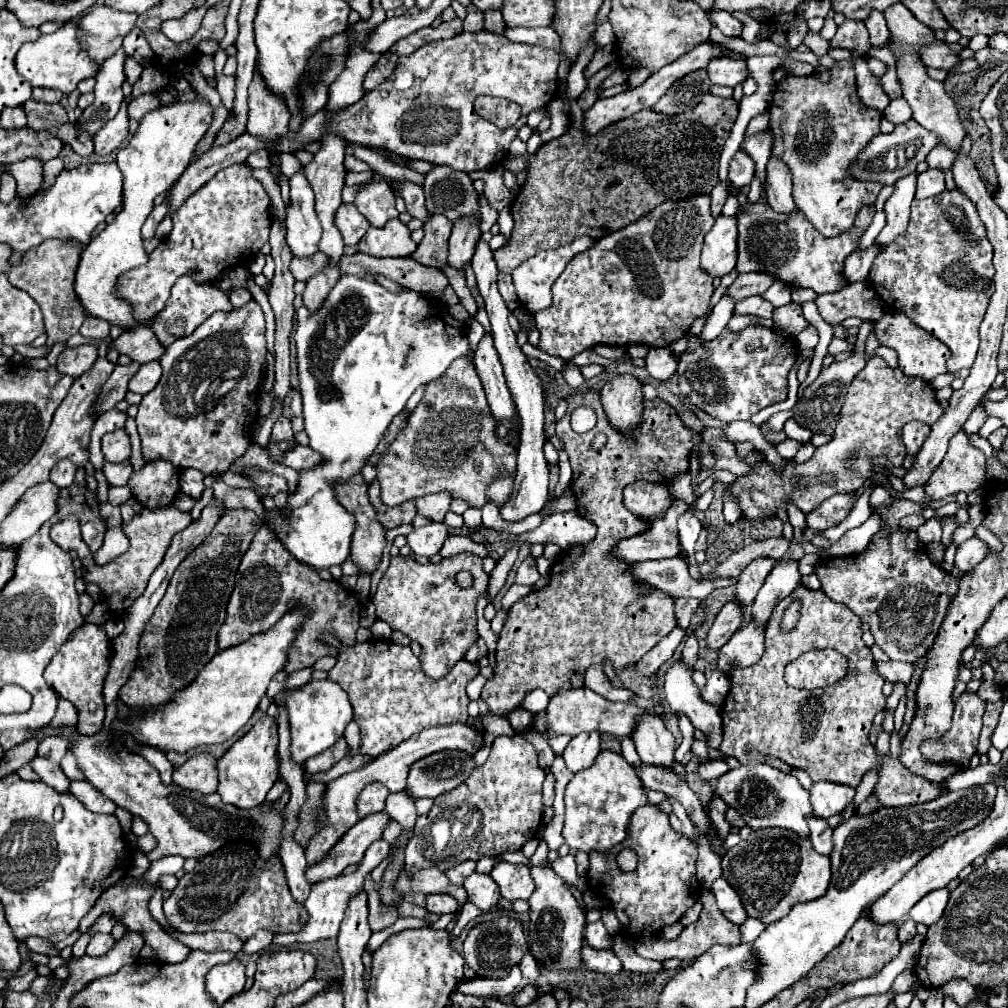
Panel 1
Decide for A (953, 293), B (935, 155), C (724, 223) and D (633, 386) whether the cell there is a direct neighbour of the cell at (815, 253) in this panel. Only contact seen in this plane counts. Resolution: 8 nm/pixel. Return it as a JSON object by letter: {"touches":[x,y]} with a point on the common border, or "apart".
{"A":"apart","B":"apart","C":{"touches":[736,241]},"D":"apart"}

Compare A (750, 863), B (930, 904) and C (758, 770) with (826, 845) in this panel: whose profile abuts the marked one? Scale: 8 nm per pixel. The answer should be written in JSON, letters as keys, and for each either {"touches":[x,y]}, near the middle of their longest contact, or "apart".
{"A":{"touches":[815,849]},"B":"apart","C":{"touches":[808,825]}}

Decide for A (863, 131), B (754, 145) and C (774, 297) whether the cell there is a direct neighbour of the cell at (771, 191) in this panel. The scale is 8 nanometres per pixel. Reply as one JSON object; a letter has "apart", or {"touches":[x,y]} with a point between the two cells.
{"A":{"touches":[791,177]},"B":{"touches":[764,178]},"C":"apart"}

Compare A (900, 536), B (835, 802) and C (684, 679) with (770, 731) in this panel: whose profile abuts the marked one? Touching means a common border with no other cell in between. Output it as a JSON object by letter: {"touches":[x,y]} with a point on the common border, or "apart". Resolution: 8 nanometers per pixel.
{"A":{"touches":[843,604]},"B":{"touches":[835,782]},"C":{"touches":[721,727]}}

